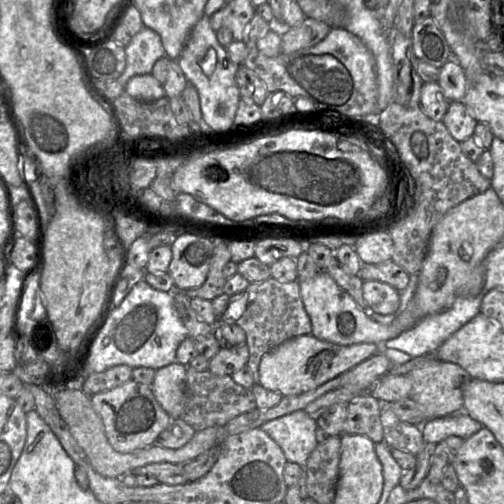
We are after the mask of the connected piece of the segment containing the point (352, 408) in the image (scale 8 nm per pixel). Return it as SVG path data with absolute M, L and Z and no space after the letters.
M363 393L353 398L348 403L343 433L365 435L375 444L384 441L380 420L381 407L382 402L371 393Z

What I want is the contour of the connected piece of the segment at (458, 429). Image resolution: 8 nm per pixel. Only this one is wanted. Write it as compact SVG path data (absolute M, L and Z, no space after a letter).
M452 413L451 415L426 421L425 425L415 425L422 431L426 443L437 444L449 436L468 439L477 433L483 425L472 419L468 413Z

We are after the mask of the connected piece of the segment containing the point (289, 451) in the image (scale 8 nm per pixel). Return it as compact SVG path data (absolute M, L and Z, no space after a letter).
M304 410L270 420L259 427L281 448L287 462L305 467L311 452L317 446L317 422Z

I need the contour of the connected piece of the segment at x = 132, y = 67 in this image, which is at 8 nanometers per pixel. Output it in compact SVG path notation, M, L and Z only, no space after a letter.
M145 26L136 35L131 36L124 51L126 66L117 79L122 86L135 75L151 74L155 62L165 56L161 37Z

